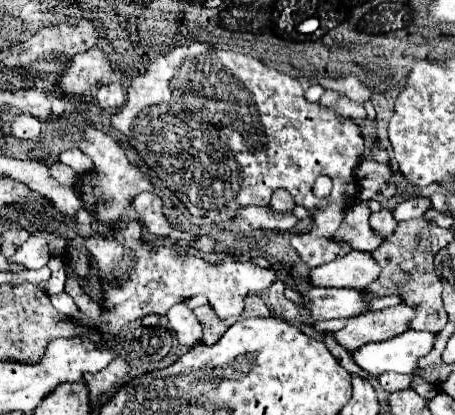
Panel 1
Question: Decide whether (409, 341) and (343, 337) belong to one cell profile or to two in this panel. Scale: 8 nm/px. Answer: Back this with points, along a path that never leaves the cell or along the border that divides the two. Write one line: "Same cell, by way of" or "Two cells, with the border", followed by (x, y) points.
Two cells, with the border (354, 352), (364, 346), (364, 344), (386, 341), (398, 334), (402, 334), (402, 332), (407, 332), (409, 329)

